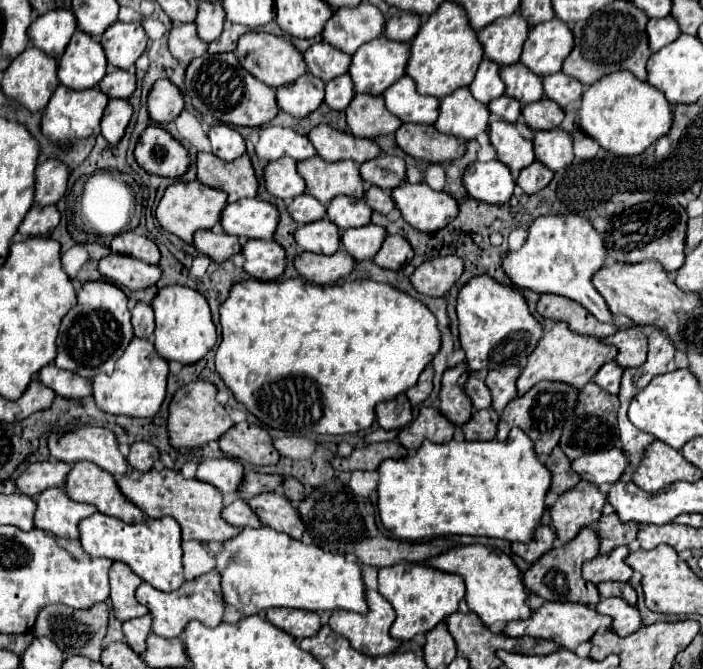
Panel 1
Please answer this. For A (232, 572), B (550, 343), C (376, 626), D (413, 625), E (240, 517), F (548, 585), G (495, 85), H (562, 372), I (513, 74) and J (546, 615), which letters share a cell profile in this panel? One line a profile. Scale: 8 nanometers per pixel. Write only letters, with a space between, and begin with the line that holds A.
A
B H
C
D
E
F
G
I
J

